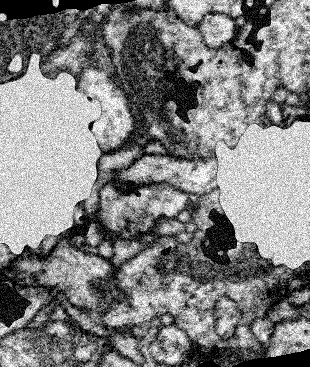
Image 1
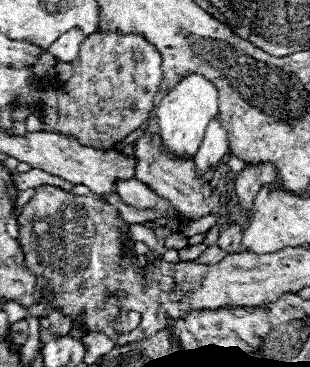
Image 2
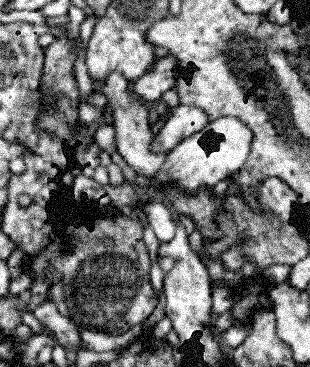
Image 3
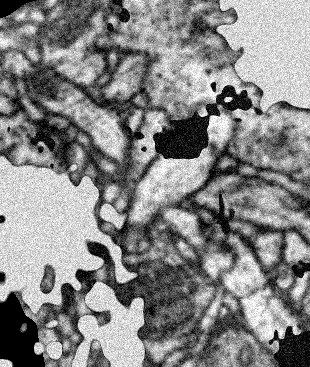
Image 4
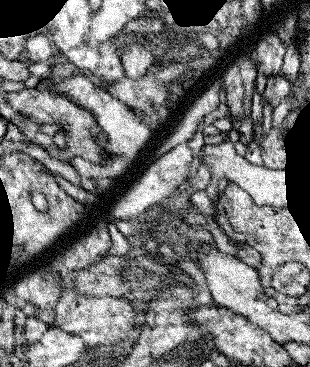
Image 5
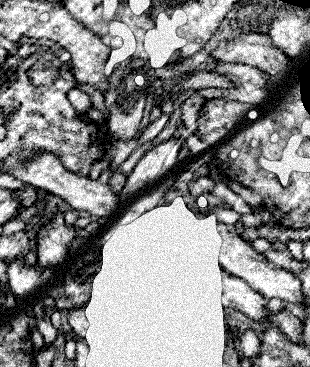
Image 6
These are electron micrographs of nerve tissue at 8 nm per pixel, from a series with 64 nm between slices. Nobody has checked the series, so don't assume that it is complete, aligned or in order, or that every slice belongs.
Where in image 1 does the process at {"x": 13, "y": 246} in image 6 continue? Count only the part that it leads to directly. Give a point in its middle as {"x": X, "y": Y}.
{"x": 261, "y": 327}

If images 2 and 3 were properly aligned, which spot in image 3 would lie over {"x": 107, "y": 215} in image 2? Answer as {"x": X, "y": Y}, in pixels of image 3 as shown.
{"x": 130, "y": 238}

